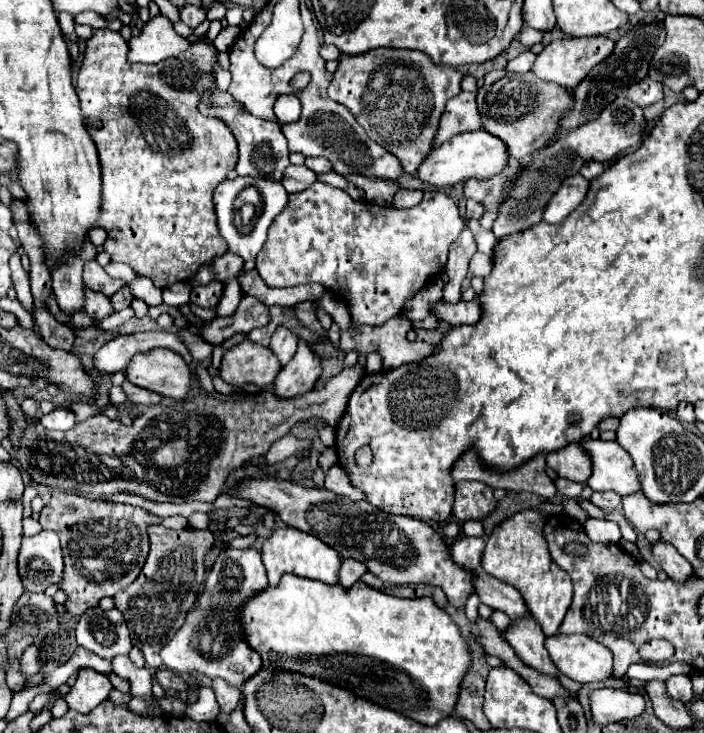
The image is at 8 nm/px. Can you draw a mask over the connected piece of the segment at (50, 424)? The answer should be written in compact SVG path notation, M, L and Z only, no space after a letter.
M54 409L52 413L42 415L38 421L44 429L56 429L56 431L68 431L76 425L74 413L70 409Z

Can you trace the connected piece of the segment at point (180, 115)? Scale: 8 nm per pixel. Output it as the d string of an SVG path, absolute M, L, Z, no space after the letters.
M108 29L94 31L94 35L86 41L86 51L84 51L84 59L82 59L78 81L76 81L76 93L80 97L80 107L82 107L82 113L86 117L84 119L86 129L92 135L92 139L98 147L98 157L100 157L102 213L100 213L98 225L104 227L108 233L108 239L104 243L104 251L110 255L110 259L114 263L130 265L136 273L152 279L156 287L164 289L172 283L188 281L192 277L192 271L196 271L200 265L208 265L214 257L220 257L226 253L226 245L216 229L216 215L212 209L212 191L236 167L238 149L236 149L236 139L232 137L232 133L228 133L228 129L224 129L224 125L220 125L220 121L204 117L196 111L196 105L200 99L200 85L204 85L204 81L200 81L196 77L196 73L192 73L192 67L180 65L180 61L176 61L176 59L168 59L162 65L130 65L126 61L126 53L128 53L126 39L118 31L108 31Z

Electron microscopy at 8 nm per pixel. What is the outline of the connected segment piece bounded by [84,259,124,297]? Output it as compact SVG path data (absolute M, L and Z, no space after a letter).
M94 259L94 261L86 261L84 263L84 285L88 289L92 289L92 291L104 293L106 297L112 297L124 285L124 281L108 277L104 267L100 267L96 263L96 259Z

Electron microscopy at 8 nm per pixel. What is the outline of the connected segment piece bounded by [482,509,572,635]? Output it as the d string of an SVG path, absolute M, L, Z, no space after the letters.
M534 509L518 511L512 517L504 519L488 535L482 565L490 575L516 587L524 597L524 603L528 605L528 613L532 615L532 619L540 623L546 635L554 635L558 633L562 619L570 607L572 581L560 567L556 567L554 561L550 561L548 549L544 549L544 537L540 537L542 525L544 515Z

